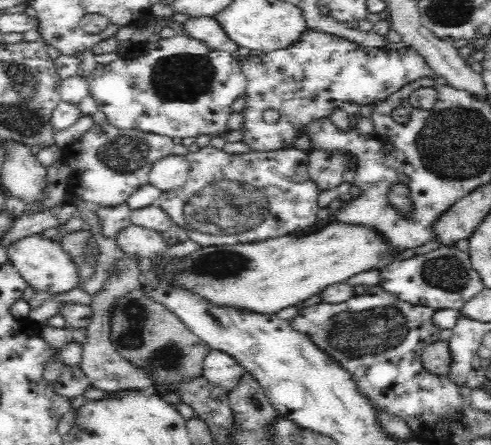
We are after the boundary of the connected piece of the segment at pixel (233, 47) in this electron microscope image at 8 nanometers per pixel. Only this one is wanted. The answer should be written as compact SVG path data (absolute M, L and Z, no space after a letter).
M213 17L189 18L184 24L183 29L176 33L182 33L205 43L210 49L220 49L236 55L239 45L234 43L227 35L222 26Z

